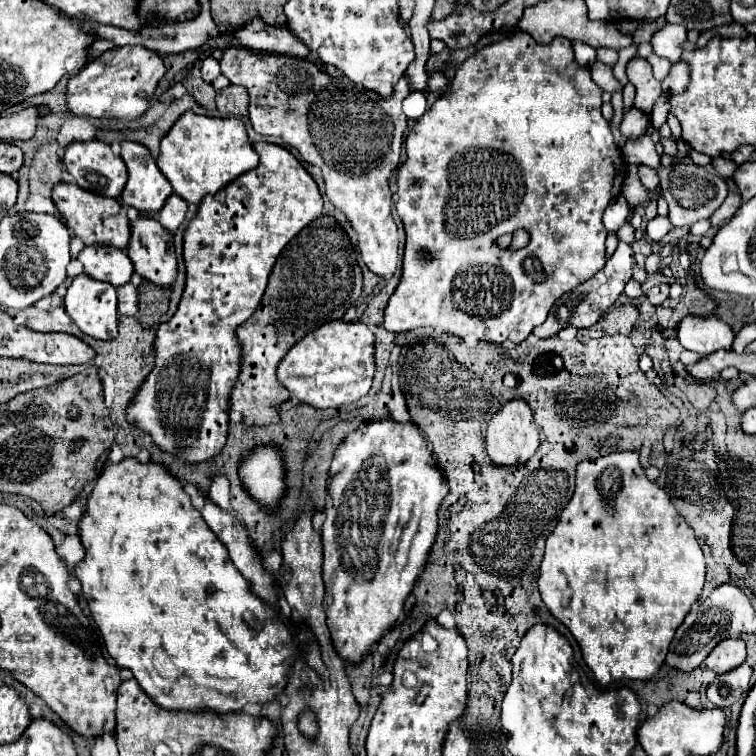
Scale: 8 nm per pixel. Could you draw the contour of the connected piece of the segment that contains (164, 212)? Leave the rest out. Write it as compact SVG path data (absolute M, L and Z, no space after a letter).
M171 194L163 208L159 210L159 222L169 230L169 232L175 232L177 226L183 222L185 218L185 212L187 212L187 202L183 198L179 198L177 194Z

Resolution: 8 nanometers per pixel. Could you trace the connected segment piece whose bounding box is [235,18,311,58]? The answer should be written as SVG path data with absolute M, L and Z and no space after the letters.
M259 18L251 20L249 26L235 32L239 42L247 48L257 52L277 52L277 54L291 54L291 56L309 56L309 48L285 26L265 26Z

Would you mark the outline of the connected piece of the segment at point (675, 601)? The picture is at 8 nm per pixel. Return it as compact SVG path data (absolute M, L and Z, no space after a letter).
M613 452L583 460L577 466L573 498L557 524L545 542L539 574L541 600L575 636L599 684L611 684L621 678L651 680L665 662L675 630L703 590L705 558L695 532L677 514L667 492L647 480L637 452Z

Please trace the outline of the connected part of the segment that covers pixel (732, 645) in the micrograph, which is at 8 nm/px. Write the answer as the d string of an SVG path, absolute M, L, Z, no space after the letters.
M741 638L721 640L705 658L705 666L715 674L725 674L745 660L745 642Z

